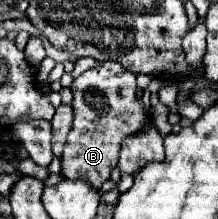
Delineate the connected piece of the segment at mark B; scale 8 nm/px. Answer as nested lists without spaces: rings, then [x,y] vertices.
[[[105,60],[97,68],[77,76],[71,84],[71,92],[75,120],[61,156],[63,176],[71,180],[81,178],[95,188],[101,188],[101,184],[109,180],[111,170],[117,166],[119,148],[125,134],[135,134],[141,130],[141,126],[145,126],[147,112],[135,96],[135,74],[113,60]]]

